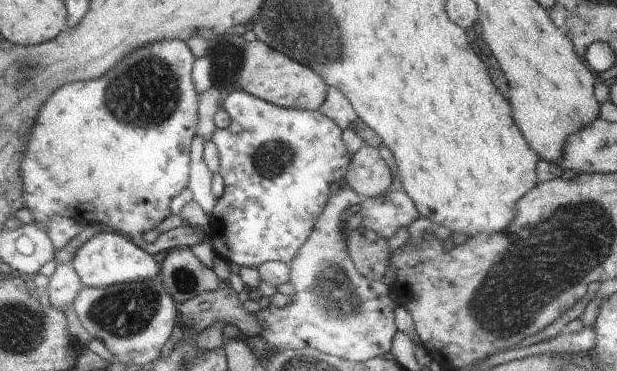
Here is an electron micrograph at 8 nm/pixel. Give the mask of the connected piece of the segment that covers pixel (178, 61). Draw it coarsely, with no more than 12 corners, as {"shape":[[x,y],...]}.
{"shape":[[165,40],[59,88],[24,208],[143,234],[188,186],[195,62]]}

